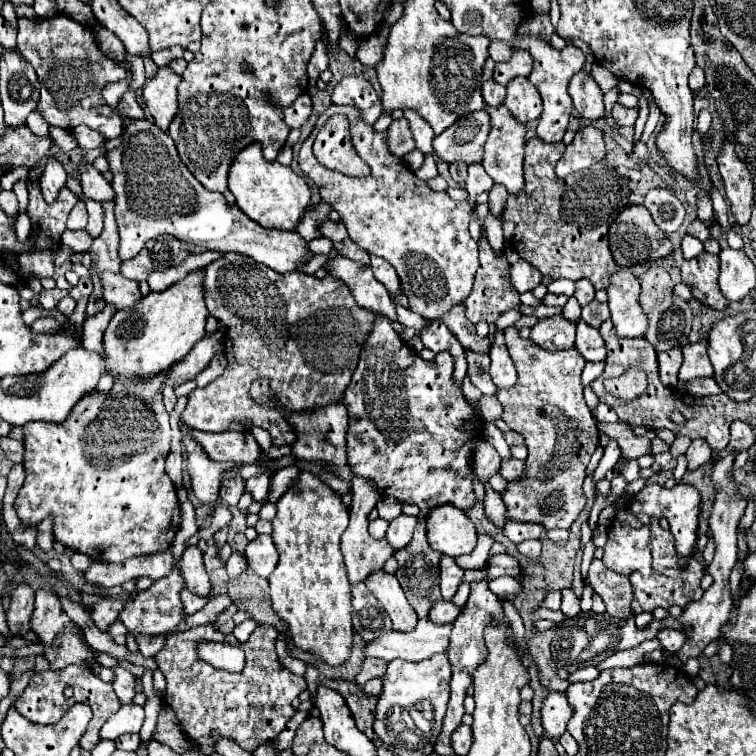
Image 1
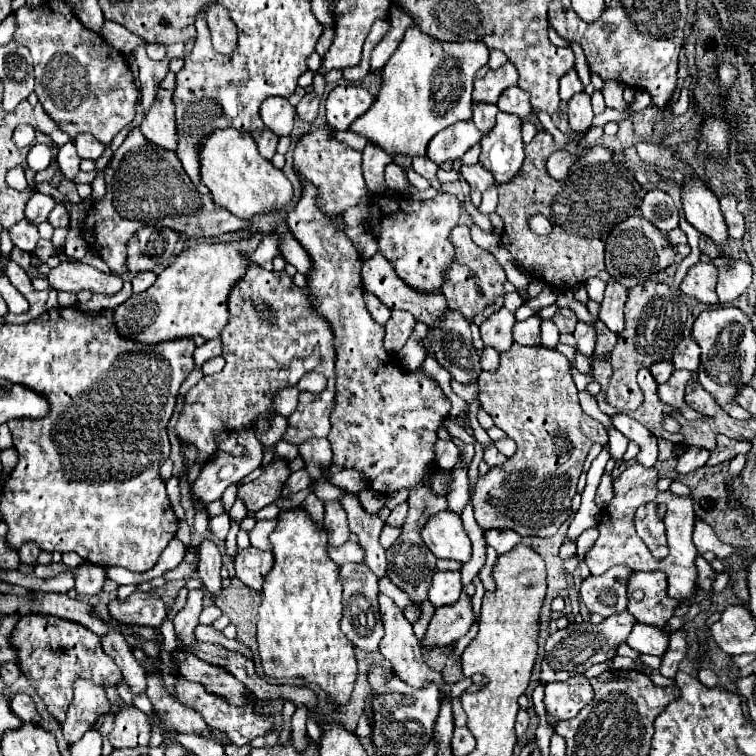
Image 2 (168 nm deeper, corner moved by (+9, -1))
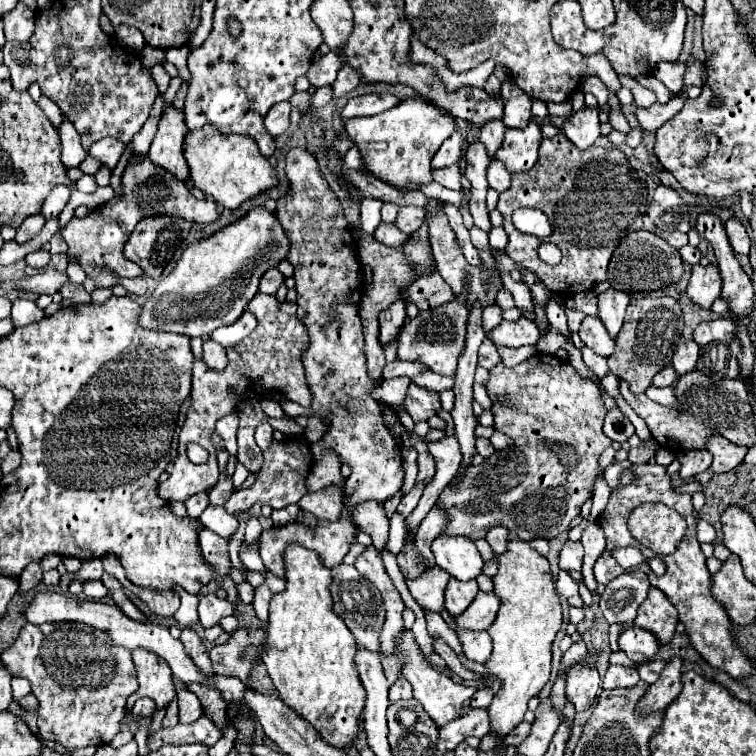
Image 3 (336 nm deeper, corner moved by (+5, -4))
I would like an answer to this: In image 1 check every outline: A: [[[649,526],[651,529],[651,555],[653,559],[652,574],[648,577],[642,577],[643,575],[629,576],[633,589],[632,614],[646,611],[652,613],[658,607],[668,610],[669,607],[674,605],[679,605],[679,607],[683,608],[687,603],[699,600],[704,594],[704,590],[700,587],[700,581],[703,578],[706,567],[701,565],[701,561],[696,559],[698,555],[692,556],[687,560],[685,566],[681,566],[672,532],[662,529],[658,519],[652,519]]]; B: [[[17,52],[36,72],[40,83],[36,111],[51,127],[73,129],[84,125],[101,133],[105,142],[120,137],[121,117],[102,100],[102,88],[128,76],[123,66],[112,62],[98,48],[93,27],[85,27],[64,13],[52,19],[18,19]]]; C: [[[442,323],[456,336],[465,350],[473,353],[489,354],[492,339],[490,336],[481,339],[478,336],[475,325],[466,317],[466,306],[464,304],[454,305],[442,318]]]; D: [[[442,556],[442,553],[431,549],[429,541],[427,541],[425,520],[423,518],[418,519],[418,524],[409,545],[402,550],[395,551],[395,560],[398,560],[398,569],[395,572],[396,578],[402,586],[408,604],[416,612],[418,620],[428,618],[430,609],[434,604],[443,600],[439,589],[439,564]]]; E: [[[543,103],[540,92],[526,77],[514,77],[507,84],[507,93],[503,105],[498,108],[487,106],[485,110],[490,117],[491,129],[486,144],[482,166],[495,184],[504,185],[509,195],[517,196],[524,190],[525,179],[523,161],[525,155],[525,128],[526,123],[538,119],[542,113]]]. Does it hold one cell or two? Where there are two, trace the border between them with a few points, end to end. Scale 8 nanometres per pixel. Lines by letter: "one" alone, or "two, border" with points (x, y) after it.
A: one
B: one
C: one
D: one
E: two, border (503, 105), (516, 120), (524, 124)

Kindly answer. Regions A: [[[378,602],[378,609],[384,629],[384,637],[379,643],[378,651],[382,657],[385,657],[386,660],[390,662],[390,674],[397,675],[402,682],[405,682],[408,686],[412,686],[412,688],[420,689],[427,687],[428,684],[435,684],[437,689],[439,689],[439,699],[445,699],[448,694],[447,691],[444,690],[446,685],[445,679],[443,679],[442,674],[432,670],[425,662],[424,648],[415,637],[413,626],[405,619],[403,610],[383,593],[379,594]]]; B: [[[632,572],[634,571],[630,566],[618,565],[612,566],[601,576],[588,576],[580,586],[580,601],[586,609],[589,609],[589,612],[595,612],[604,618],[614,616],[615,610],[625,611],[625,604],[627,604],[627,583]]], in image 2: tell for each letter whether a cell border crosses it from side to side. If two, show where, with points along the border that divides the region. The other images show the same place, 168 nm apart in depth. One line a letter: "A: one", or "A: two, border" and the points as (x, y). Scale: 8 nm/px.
A: one
B: one

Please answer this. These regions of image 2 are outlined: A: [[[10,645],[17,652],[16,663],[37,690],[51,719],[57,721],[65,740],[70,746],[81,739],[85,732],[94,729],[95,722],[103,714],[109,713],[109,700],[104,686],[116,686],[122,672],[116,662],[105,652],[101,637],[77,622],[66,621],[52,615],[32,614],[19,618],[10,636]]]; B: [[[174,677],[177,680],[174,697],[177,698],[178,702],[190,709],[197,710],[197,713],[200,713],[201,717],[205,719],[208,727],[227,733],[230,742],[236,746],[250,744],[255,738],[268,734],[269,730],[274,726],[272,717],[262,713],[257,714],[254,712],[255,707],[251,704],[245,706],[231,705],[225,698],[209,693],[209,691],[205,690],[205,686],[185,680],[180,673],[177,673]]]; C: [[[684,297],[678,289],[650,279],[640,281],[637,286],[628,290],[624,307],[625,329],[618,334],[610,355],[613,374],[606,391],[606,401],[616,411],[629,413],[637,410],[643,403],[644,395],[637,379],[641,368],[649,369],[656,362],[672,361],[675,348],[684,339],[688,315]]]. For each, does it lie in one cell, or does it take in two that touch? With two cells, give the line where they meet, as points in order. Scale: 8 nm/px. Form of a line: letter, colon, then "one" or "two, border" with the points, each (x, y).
A: two, border (103, 687), (88, 679), (79, 678), (73, 684), (73, 697), (60, 725)
B: one
C: one

